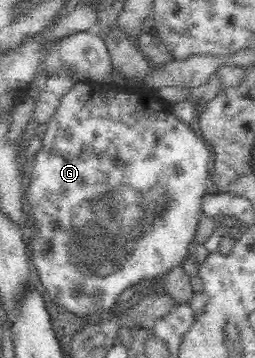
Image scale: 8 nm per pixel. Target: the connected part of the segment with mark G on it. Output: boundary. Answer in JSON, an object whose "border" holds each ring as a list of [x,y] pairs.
{"border":[[[80,81],[72,92],[68,92],[60,103],[60,108],[48,123],[48,129],[43,134],[43,144],[36,150],[37,157],[30,176],[31,186],[27,192],[27,206],[37,229],[37,235],[31,240],[33,245],[34,265],[40,273],[41,282],[46,292],[60,305],[75,313],[82,320],[88,314],[102,314],[110,309],[120,293],[138,283],[156,275],[163,275],[178,264],[183,264],[187,253],[192,250],[195,242],[196,226],[203,214],[201,208],[204,198],[210,193],[210,163],[212,150],[207,143],[188,124],[168,112],[164,101],[160,99],[152,87],[142,85],[113,85],[104,81]]]}

